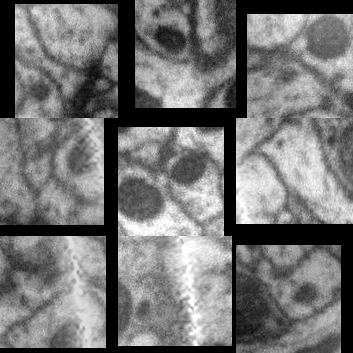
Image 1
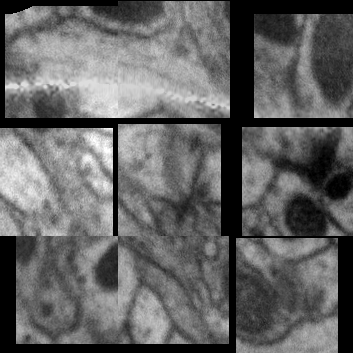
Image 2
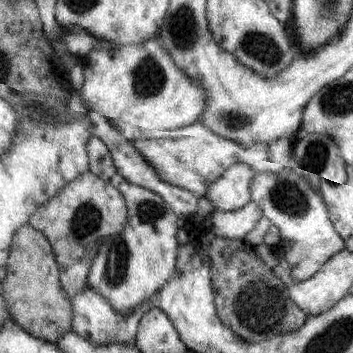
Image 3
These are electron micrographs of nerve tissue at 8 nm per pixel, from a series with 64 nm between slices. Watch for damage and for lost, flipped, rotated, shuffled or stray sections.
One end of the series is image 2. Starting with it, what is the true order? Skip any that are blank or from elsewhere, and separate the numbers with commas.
2, 1, 3

